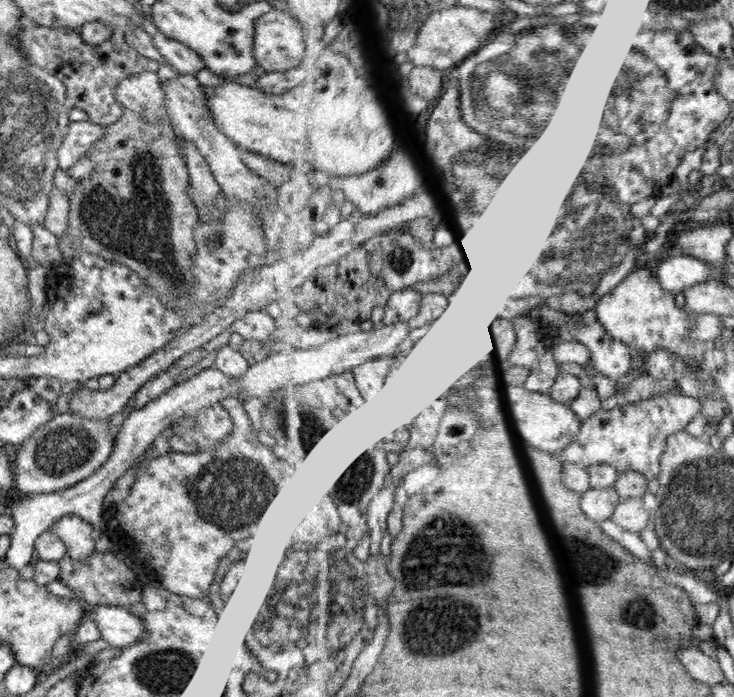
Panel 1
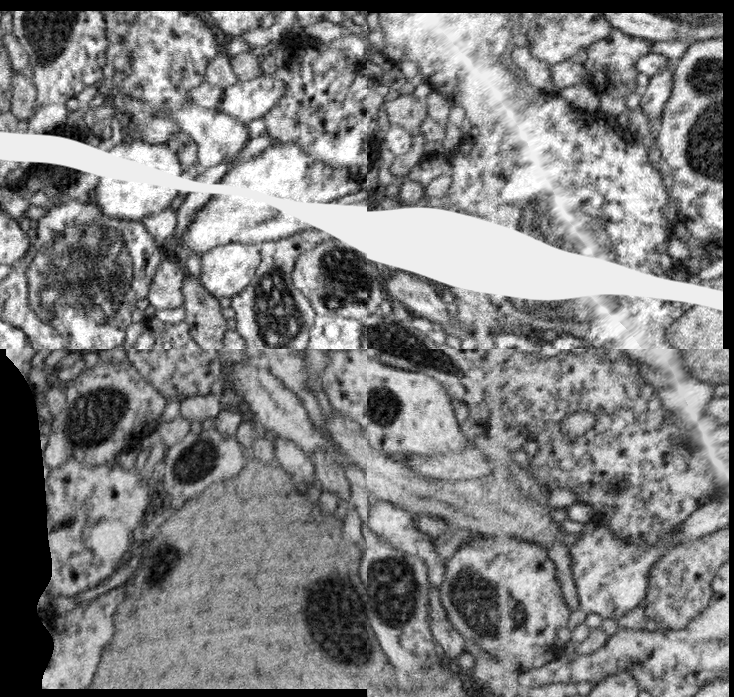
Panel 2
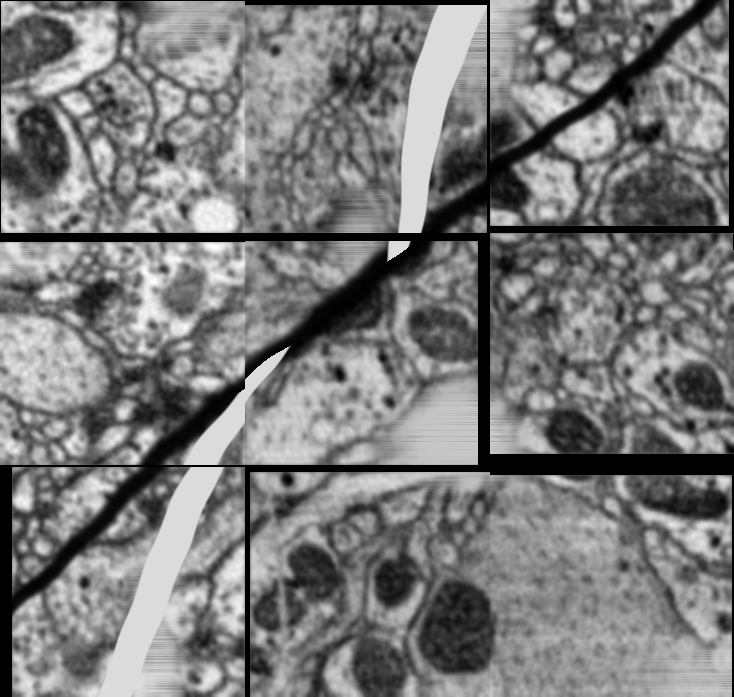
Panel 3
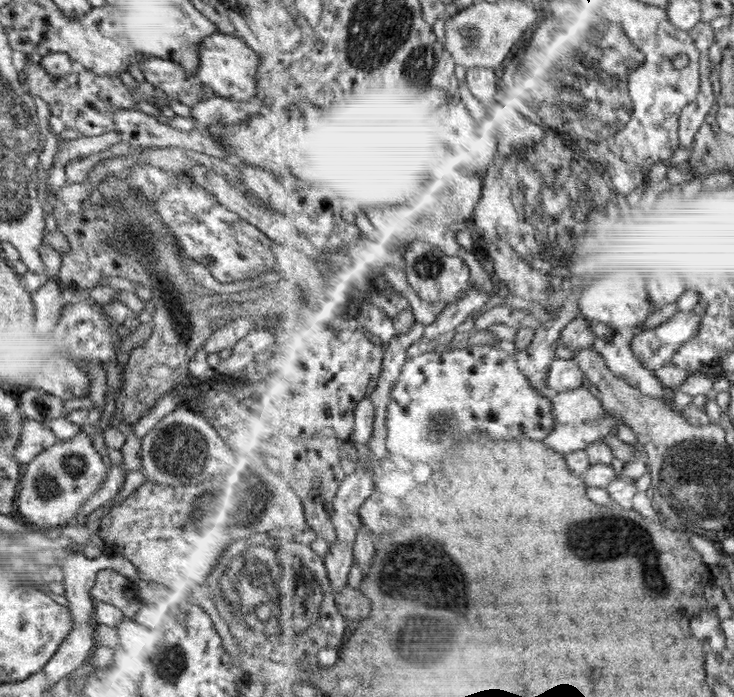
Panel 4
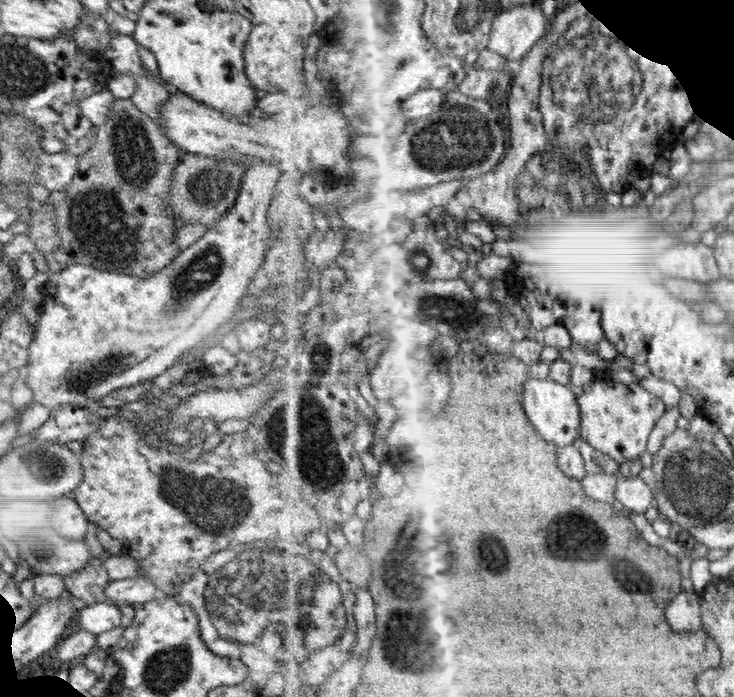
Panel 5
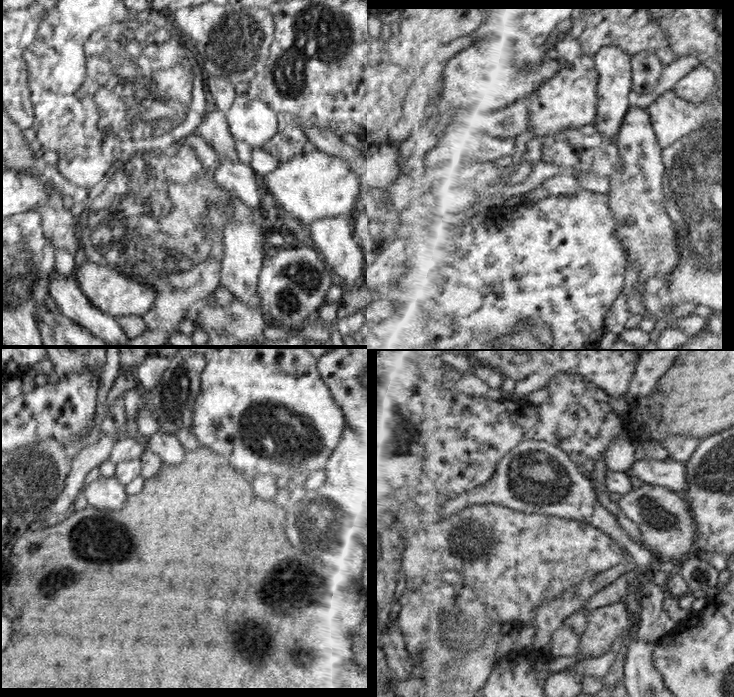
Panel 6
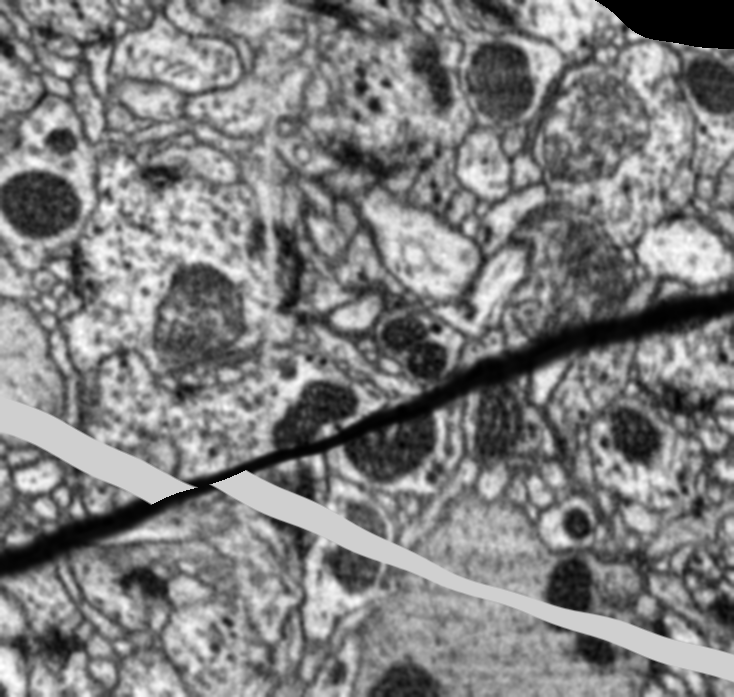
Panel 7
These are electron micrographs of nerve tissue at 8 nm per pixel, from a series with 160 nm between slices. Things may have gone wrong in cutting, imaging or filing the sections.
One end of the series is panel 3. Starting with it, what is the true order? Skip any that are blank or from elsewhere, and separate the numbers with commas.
3, 2, 7, 6, 4, 1, 5

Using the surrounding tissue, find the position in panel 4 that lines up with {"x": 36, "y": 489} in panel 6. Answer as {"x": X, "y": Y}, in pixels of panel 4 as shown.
{"x": 690, "y": 488}

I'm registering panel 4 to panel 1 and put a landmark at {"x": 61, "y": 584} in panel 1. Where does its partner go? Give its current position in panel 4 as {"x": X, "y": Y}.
{"x": 68, "y": 592}

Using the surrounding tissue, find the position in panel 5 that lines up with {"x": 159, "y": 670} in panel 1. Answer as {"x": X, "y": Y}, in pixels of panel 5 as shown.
{"x": 155, "y": 670}

